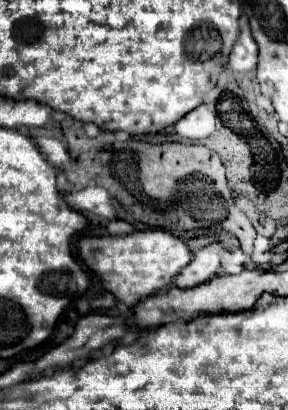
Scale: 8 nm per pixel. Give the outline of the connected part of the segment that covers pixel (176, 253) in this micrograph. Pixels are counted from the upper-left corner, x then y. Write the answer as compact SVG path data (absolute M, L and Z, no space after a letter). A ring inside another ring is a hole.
M164 229L132 231L128 235L82 237L76 243L76 249L86 267L100 277L102 289L128 307L134 307L138 301L156 291L166 291L172 285L172 277L192 259L192 253L184 241Z

